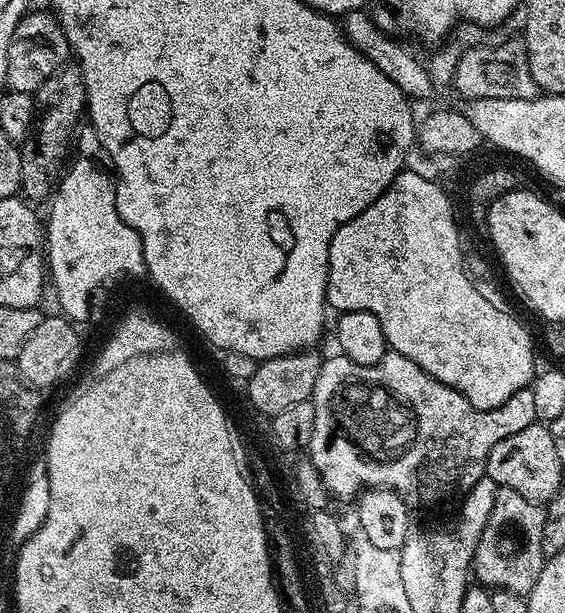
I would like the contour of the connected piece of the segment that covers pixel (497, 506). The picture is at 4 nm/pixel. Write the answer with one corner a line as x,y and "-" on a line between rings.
497,487
494,494
494,510
490,510
490,518
486,522
486,530
482,530
482,538
476,547
472,559
474,576
483,587
489,590
513,592
524,596
538,582
538,574
544,569
545,555
542,550
542,526
544,525
544,508
530,502
518,494
518,490

